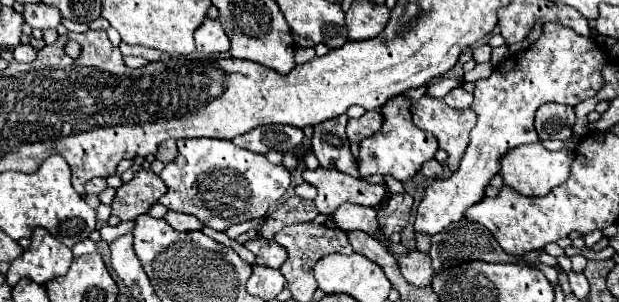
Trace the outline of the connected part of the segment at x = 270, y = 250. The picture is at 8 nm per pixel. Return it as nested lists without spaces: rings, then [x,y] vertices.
[[[258,237],[254,241],[244,243],[244,247],[256,255],[256,265],[280,269],[282,263],[286,261],[286,251],[276,241],[266,241],[266,239]]]

